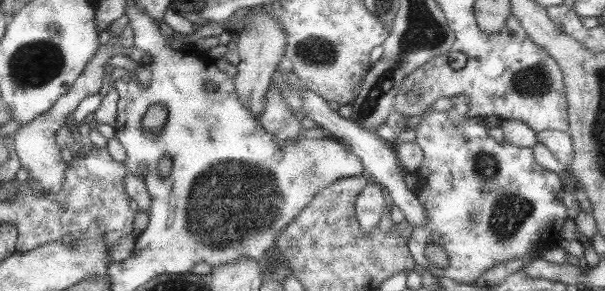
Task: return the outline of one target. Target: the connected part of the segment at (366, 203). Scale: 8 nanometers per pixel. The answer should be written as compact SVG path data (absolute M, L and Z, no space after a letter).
M370 182L357 194L354 203L354 219L359 229L365 229L365 233L378 226L381 212L386 207L384 195L381 186Z

